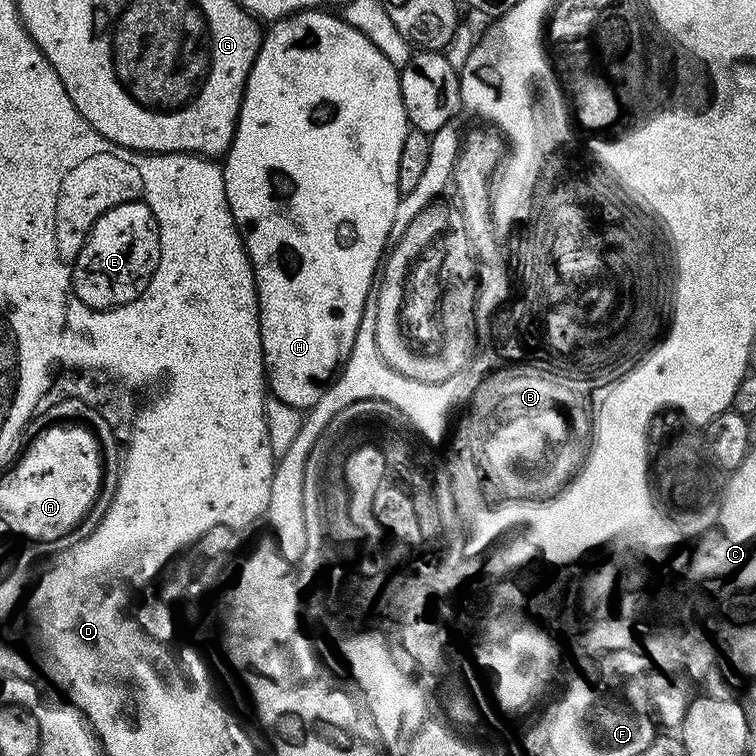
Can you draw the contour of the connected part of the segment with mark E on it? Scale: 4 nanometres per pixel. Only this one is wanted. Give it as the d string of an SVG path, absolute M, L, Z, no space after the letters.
M143 200L106 210L90 230L82 250L71 261L72 293L88 308L117 308L142 295L160 261L158 222Z

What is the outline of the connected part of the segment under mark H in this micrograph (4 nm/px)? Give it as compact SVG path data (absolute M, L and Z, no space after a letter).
M324 11L293 12L275 21L269 27L272 29L263 33L256 61L244 87L236 133L222 160L226 202L244 240L244 249L248 252L256 279L266 384L271 395L301 410L313 408L318 398L322 398L324 389L352 352L354 338L360 333L361 322L366 319L364 303L367 300L369 303L382 257L389 247L394 210L398 210L402 195L398 186L398 157L402 154L402 142L406 142L406 134L410 130L406 106L402 102L398 69L392 65L390 58L386 58L386 54L382 54L382 50L378 50L378 46L374 46L374 42L370 42L370 38L366 38L366 34L350 26L339 15L331 16Z

